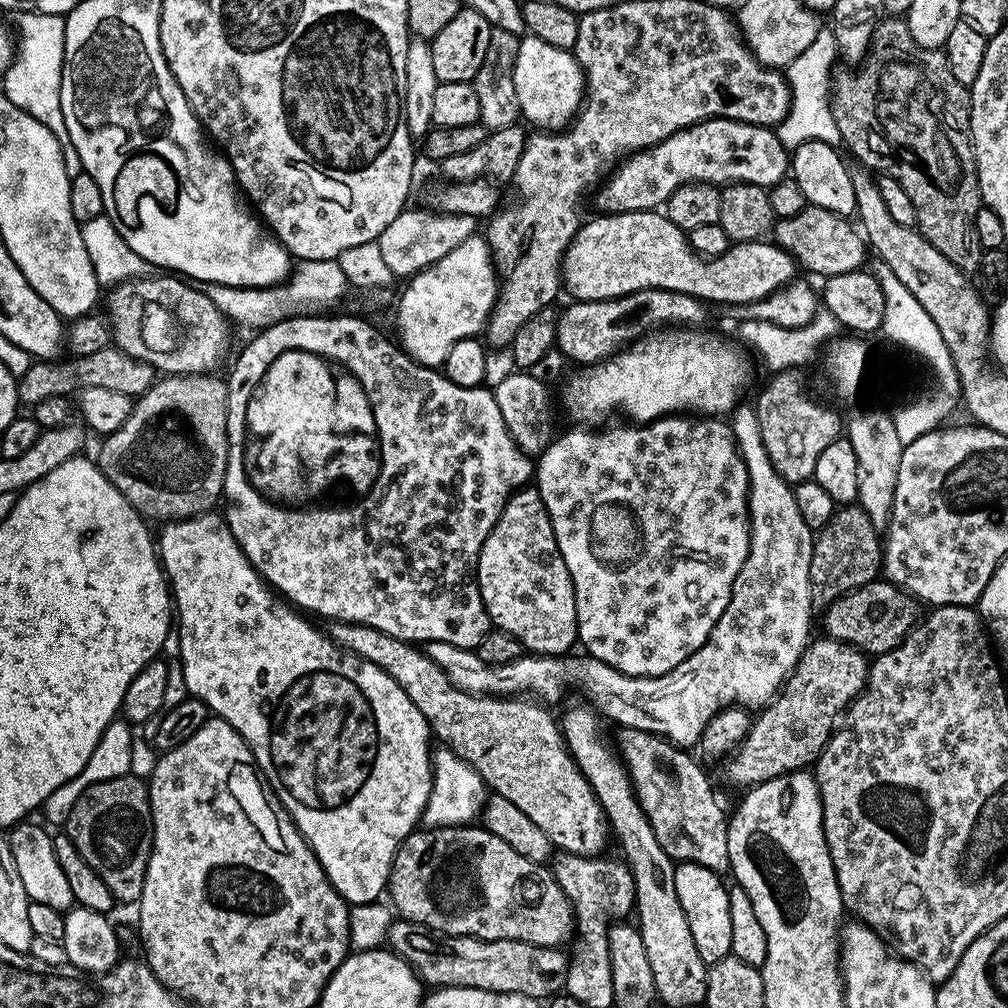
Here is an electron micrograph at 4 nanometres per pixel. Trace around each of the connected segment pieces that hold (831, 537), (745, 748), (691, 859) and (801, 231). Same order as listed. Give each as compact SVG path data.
M859 503L835 509L827 525L815 533L810 558L812 607L823 610L848 592L866 586L882 572L882 536Z
M813 639L805 648L776 699L753 719L744 741L727 761L728 780L737 784L740 790L765 784L767 780L779 780L815 765L842 713L863 692L870 667L869 657L851 644L819 639Z
M620 728L617 731L617 736L614 736L614 743L619 751L620 757L624 759L624 764L628 767L628 773L632 779L632 785L636 791L638 802L642 806L642 810L646 814L646 818L650 822L650 826L654 826L654 838L658 838L658 846L662 846L662 850L666 850L668 857L673 862L682 864L697 864L698 866L706 866L706 870L714 870L721 874L729 871L728 867L728 821L729 817L724 816L724 808L716 801L716 792L712 789L712 784L708 781L708 776L687 756L683 747L677 746L671 740L664 739L663 736L655 736L652 732L646 730L638 730L637 728Z
M805 206L798 214L779 217L774 224L774 243L789 252L803 271L805 268L819 278L859 272L865 267L866 240L861 229L849 217L830 210Z

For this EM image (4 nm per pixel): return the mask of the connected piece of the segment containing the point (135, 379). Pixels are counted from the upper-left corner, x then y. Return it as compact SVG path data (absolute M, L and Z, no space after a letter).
M109 346L102 350L97 350L95 354L78 356L75 359L59 359L57 362L42 360L32 362L32 365L18 376L18 394L21 405L35 406L42 398L50 396L73 395L72 388L83 390L85 388L101 388L102 390L118 390L118 394L126 394L133 398L146 395L153 388L158 373L155 368L138 358L132 358L121 348Z

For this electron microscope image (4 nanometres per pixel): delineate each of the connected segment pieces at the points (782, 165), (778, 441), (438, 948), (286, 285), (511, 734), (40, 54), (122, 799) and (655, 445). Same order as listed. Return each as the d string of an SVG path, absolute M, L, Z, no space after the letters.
M700 120L694 126L684 128L680 132L670 134L662 142L652 148L643 148L641 152L633 152L631 156L620 161L614 171L601 183L595 193L594 201L601 213L614 212L647 212L667 205L670 194L683 184L714 184L727 186L730 184L753 184L759 188L771 188L779 180L785 179L790 172L790 152L785 148L779 135L772 128L764 128L761 124L747 124L737 120Z
M785 370L775 373L772 381L765 386L760 397L754 401L758 426L762 430L762 442L774 470L790 485L811 481L814 466L822 458L822 450L830 442L841 439L842 420L832 408L812 400L810 393L804 389L804 376L800 370Z
M399 918L393 919L389 926L386 944L394 955L402 957L416 971L416 975L425 985L433 989L477 988L491 992L522 994L544 1002L564 992L564 983L568 977L570 956L563 947L551 948L517 940L479 940L473 936L443 936L441 932Z
M304 260L289 275L288 281L264 288L230 287L222 283L197 283L200 293L206 294L221 313L233 323L240 323L252 330L263 330L280 320L307 311L308 304L332 304L338 301L350 285L342 268L335 260Z
M332 622L327 627L327 635L339 648L354 654L360 660L374 662L374 666L390 674L390 678L394 678L394 682L398 682L398 686L406 690L406 698L410 698L410 702L414 702L414 706L422 710L422 718L426 718L433 737L441 745L451 748L454 754L461 756L495 795L510 798L510 802L514 802L514 806L518 806L518 810L522 810L526 818L531 818L560 852L572 852L575 856L589 858L599 857L603 853L600 851L603 850L604 843L610 840L610 829L604 818L604 810L596 800L588 779L572 761L557 717L551 716L544 709L547 707L543 703L532 698L475 696L463 692L452 685L450 678L446 678L438 664L417 645L394 638L390 634L382 634L382 630L374 630L374 626Z
M22 12L19 13L18 20L20 20L20 36L18 32L18 43L15 45L15 56L12 59L12 64L2 73L2 80L4 80L2 94L7 100L14 102L14 106L18 106L22 110L26 110L26 114L38 118L38 122L42 122L42 126L46 126L56 135L58 142L62 144L64 165L68 175L74 177L82 169L78 158L78 150L74 150L74 142L70 142L70 134L66 130L66 122L62 118L62 106L60 105L60 83L62 82L62 70L64 69L65 17L38 14L37 12Z
M129 774L90 786L70 810L66 834L78 846L78 854L94 866L94 874L110 886L117 902L135 905L139 901L152 853L152 811L143 779Z
M673 414L651 420L649 424L623 423L604 428L601 432L591 432L588 426L576 426L580 428L564 432L561 436L559 433L535 461L534 487L546 506L558 550L572 579L576 599L576 634L579 643L584 643L583 651L627 676L661 676L686 662L690 654L708 641L718 618L722 618L722 610L726 610L730 602L734 578L738 578L738 570L742 570L746 562L752 537L748 519L748 471L740 449L736 447L736 439L732 437L731 427L723 419Z

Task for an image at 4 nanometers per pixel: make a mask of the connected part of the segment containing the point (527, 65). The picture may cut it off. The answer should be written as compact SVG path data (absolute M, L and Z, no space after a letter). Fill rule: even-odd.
M528 34L520 40L513 78L520 115L540 130L556 130L567 125L586 99L584 70L569 49L550 46L542 38Z

